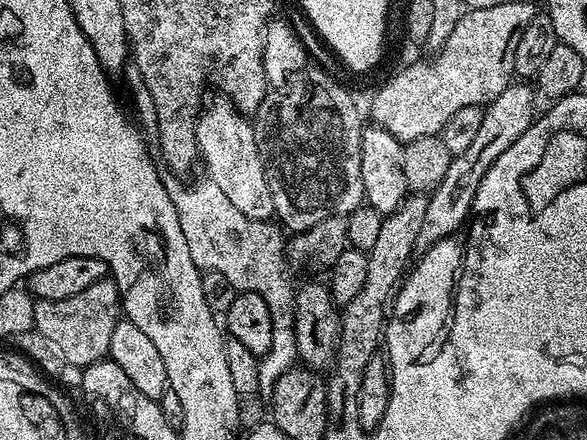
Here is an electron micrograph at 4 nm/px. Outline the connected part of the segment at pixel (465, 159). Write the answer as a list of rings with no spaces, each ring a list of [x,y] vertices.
[[[519,82],[509,84],[506,90],[502,90],[502,94],[498,94],[498,98],[494,98],[491,104],[484,108],[482,126],[474,138],[474,142],[465,152],[452,157],[450,170],[446,170],[446,178],[442,178],[442,182],[436,187],[435,192],[431,193],[426,218],[422,222],[422,230],[418,234],[417,249],[432,248],[440,240],[456,235],[465,227],[466,221],[473,215],[472,204],[476,200],[482,178],[486,178],[486,170],[490,170],[490,166],[494,166],[494,162],[498,162],[502,153],[510,150],[510,146],[514,146],[514,142],[518,142],[518,138],[522,138],[522,134],[526,134],[532,121],[537,119],[537,93],[534,91],[533,85],[529,84],[519,84]]]

